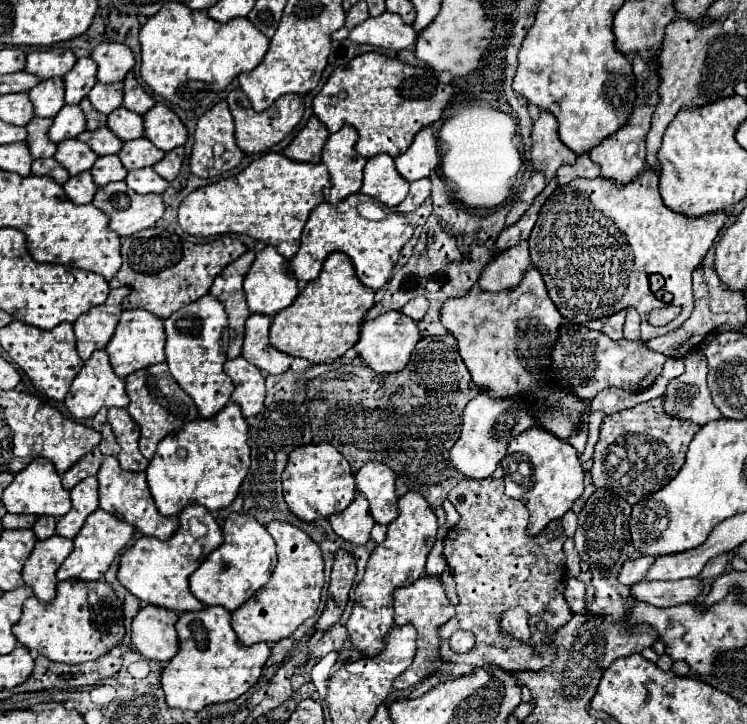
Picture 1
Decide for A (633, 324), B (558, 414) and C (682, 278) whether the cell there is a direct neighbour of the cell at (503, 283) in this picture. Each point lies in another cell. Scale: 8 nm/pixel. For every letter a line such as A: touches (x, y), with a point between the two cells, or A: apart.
A: apart
B: touches (506, 289)
C: touches (529, 254)

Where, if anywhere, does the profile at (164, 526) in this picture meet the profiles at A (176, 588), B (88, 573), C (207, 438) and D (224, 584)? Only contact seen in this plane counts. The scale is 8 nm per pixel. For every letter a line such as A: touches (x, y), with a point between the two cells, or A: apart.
A: touches (164, 539)
B: touches (118, 517)
C: touches (154, 499)
D: apart

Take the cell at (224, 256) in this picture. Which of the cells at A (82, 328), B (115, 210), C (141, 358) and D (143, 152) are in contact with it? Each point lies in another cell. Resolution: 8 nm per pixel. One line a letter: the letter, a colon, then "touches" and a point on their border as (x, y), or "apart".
A: touches (125, 296)
B: touches (139, 231)
C: touches (146, 310)
D: apart

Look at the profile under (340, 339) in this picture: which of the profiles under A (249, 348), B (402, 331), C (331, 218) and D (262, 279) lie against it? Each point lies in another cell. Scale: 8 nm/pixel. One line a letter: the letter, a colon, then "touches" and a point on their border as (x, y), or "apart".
A: touches (272, 345)
B: touches (359, 332)
C: touches (353, 267)
D: touches (289, 305)

